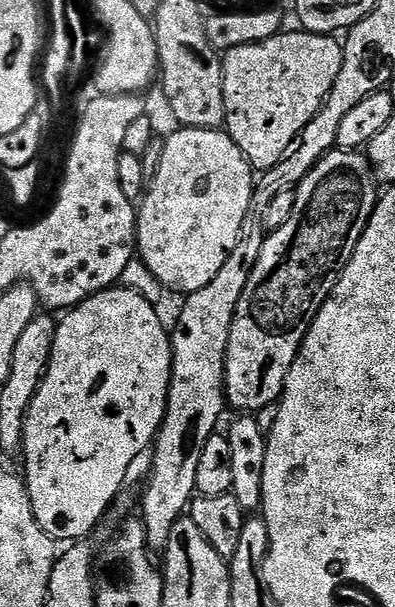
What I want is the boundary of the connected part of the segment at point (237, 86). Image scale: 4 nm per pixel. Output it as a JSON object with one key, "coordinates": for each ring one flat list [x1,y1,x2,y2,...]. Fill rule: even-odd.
{"coordinates":[[295,28,270,40,239,46,223,55,226,133,232,137,253,171,274,168,290,144,322,108,338,72,344,48,331,34,310,34]]}

